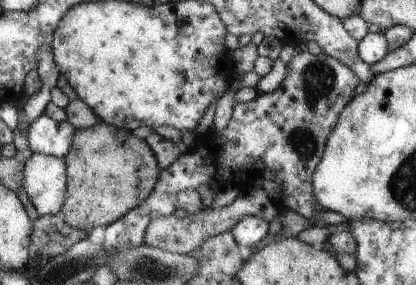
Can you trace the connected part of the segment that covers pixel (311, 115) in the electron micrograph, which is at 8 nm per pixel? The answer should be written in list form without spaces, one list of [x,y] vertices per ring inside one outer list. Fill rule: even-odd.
[[[298,52],[286,64],[282,83],[270,91],[261,90],[254,100],[245,103],[236,102],[231,119],[223,132],[215,130],[204,136],[196,135],[194,145],[187,155],[186,153],[180,155],[170,168],[160,171],[159,181],[148,199],[105,229],[104,247],[112,251],[112,249],[124,246],[139,246],[144,241],[144,232],[149,223],[154,219],[174,214],[179,193],[188,188],[196,189],[199,185],[209,185],[215,192],[229,184],[238,186],[244,193],[249,190],[264,190],[275,206],[281,203],[285,210],[292,213],[295,218],[297,215],[304,217],[312,227],[330,226],[325,225],[316,214],[324,209],[319,204],[319,198],[315,196],[312,180],[315,169],[323,159],[328,136],[335,129],[342,110],[356,95],[354,89],[358,85],[358,78],[359,76],[349,66],[329,54],[313,55],[309,52]]]

